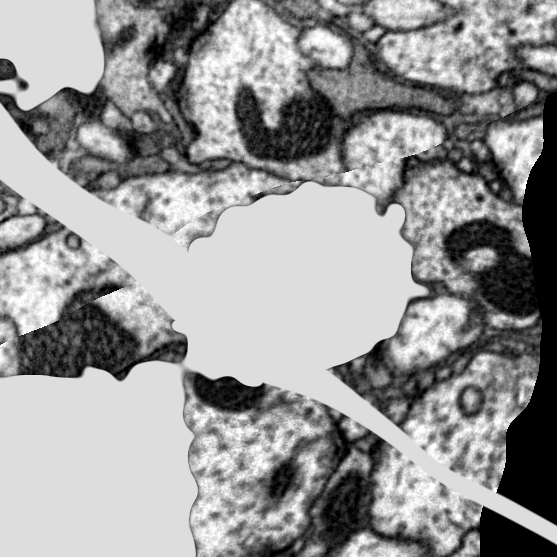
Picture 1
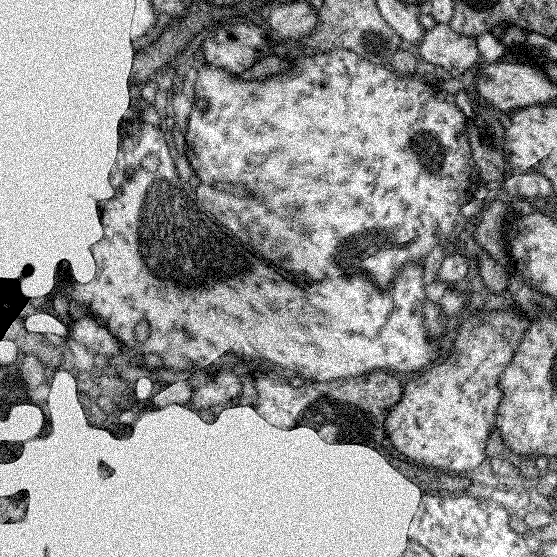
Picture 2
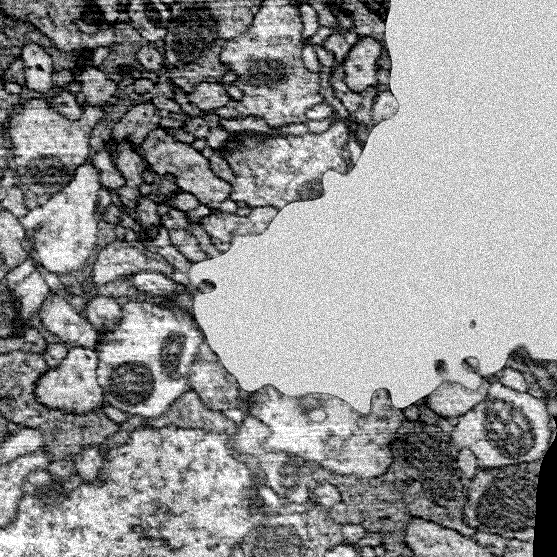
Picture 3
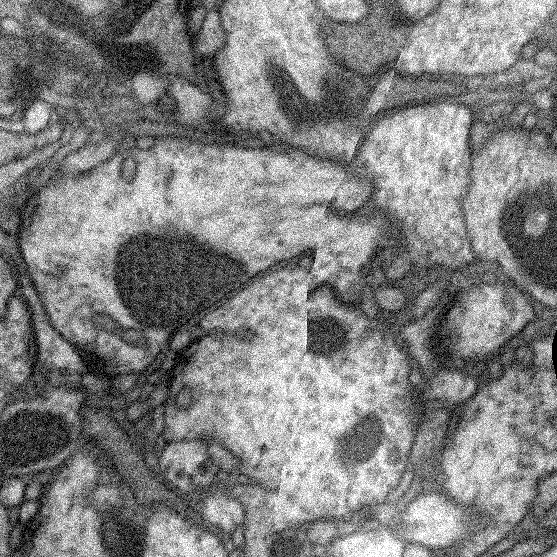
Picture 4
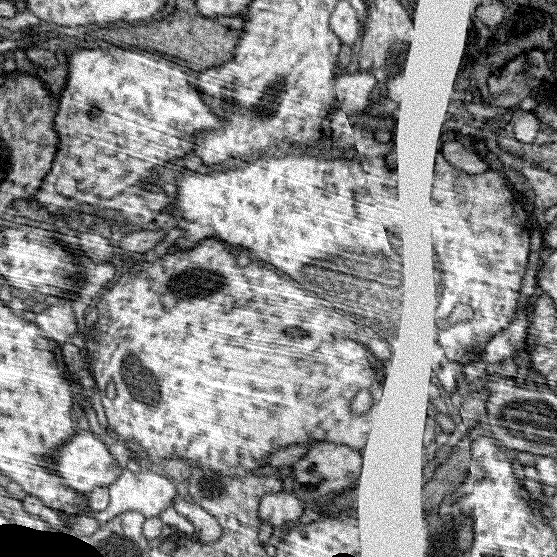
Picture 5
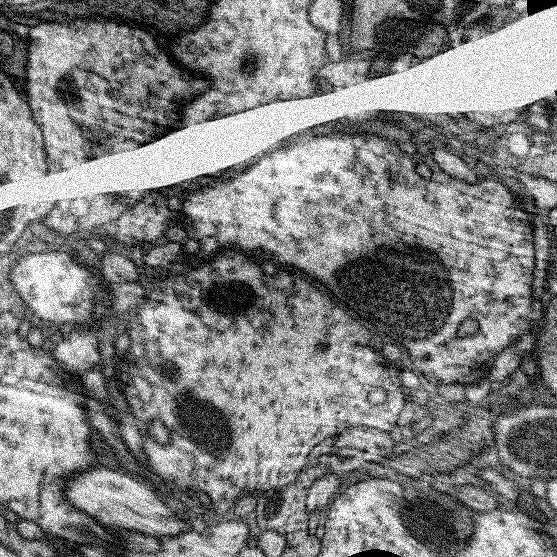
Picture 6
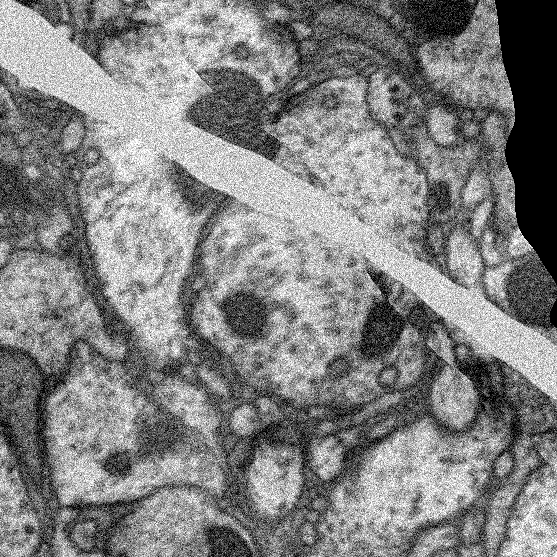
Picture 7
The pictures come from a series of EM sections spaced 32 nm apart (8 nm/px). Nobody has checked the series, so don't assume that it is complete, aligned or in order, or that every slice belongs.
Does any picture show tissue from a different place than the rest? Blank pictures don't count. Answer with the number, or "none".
3

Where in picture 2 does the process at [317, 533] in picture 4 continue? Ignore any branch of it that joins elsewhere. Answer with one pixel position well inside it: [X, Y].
[404, 62]

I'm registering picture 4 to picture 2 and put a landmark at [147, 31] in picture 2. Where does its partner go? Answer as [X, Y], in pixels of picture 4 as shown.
[99, 460]

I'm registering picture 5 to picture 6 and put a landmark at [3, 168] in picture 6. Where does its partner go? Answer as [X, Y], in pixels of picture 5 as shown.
[5, 162]

